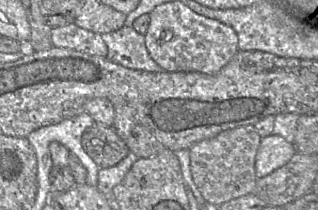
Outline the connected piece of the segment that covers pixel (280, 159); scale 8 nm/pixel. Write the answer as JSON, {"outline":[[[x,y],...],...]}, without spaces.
{"outline":[[[270,134],[261,138],[255,156],[255,174],[262,178],[285,165],[297,150],[282,136]]]}

